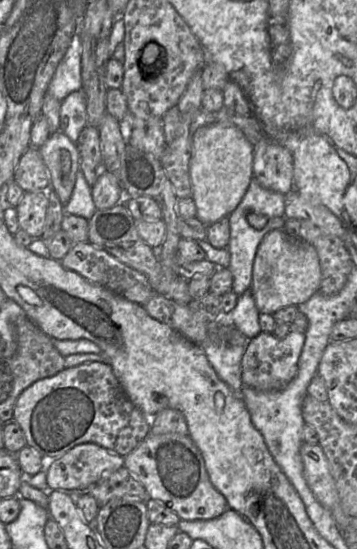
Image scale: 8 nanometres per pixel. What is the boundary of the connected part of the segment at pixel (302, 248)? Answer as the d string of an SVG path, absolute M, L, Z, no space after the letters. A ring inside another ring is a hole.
M273 229L260 242L252 271L252 294L259 313L273 315L287 306L298 306L319 289L321 267L318 253L310 243L295 239L283 229Z

